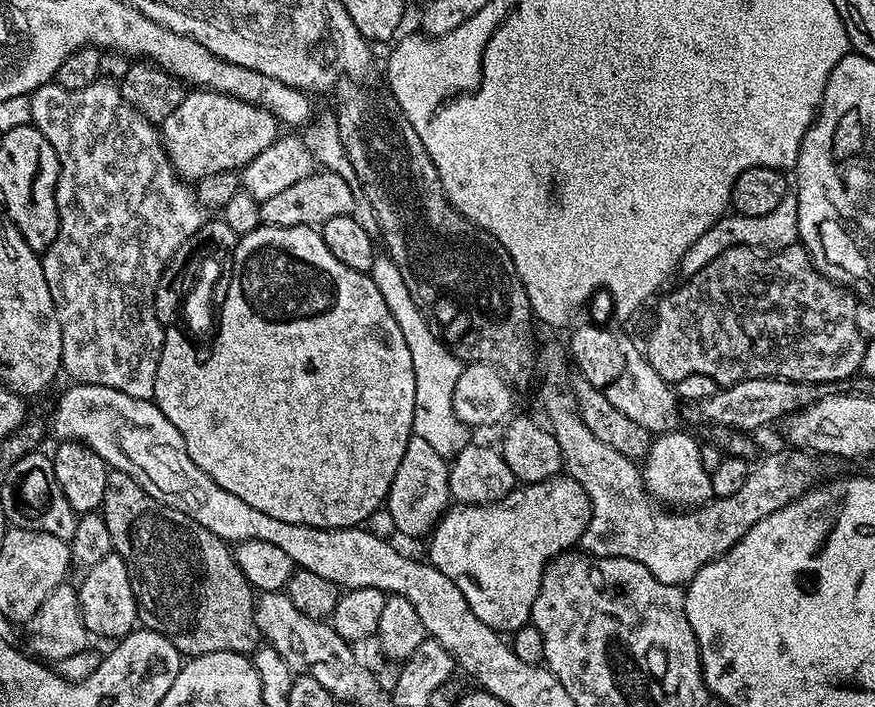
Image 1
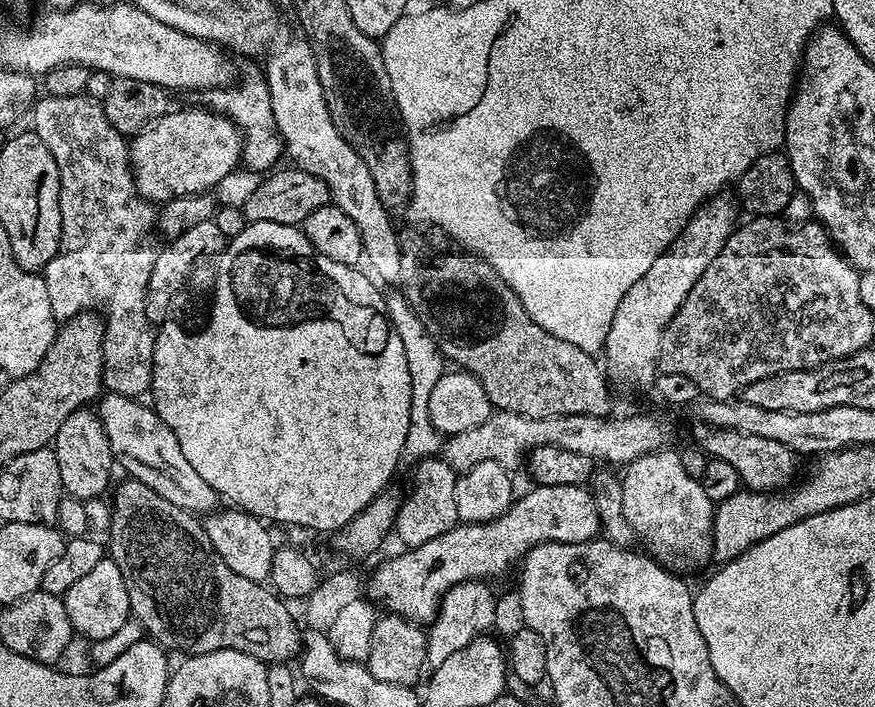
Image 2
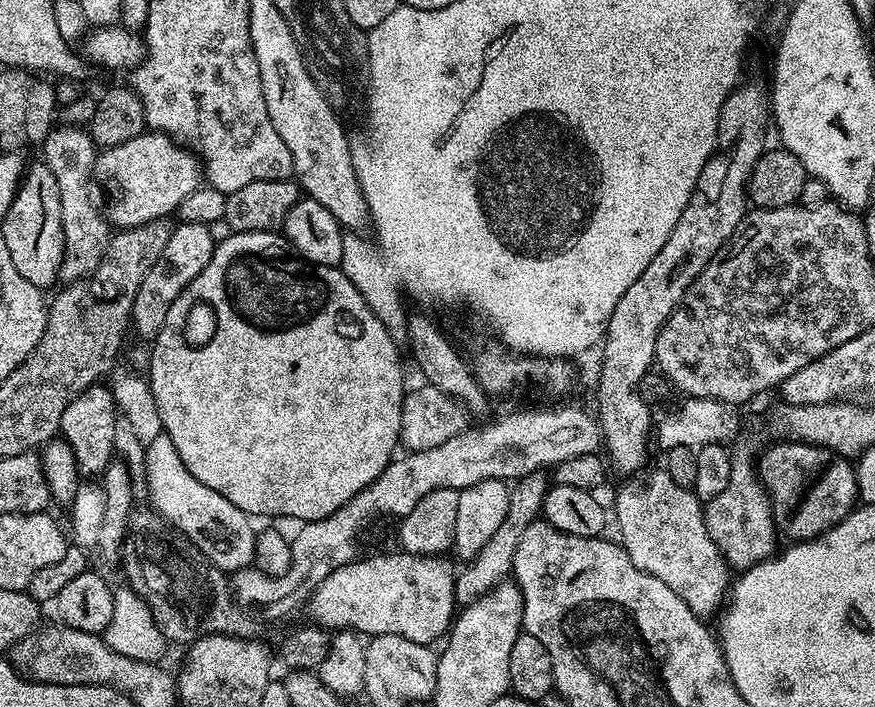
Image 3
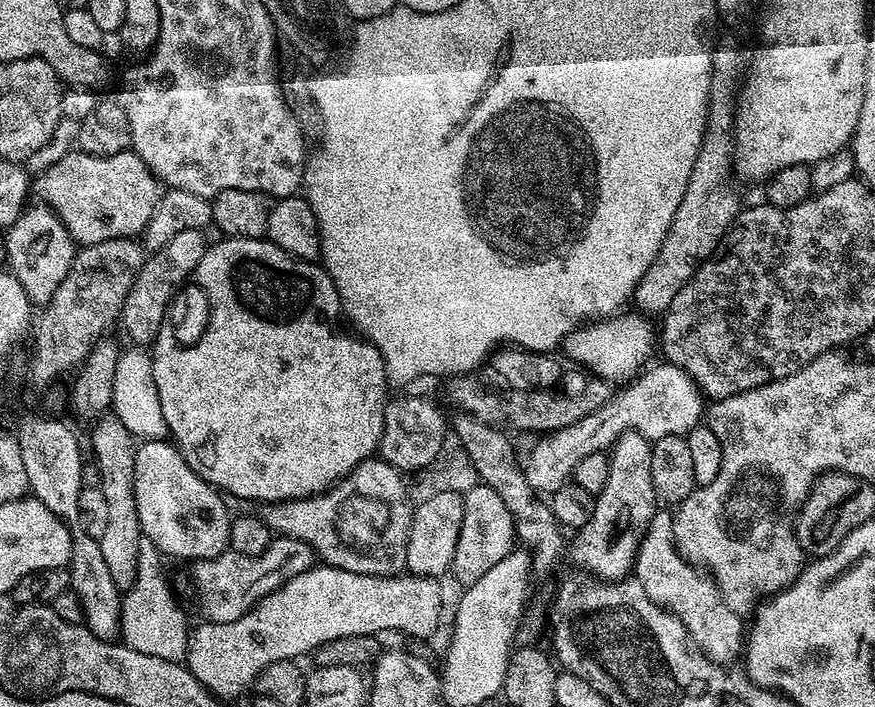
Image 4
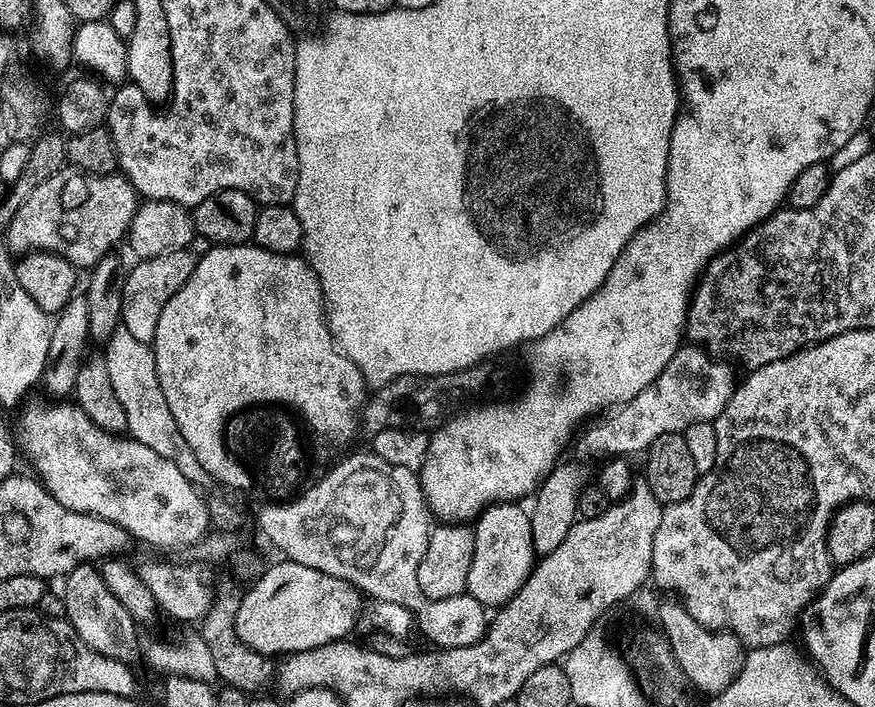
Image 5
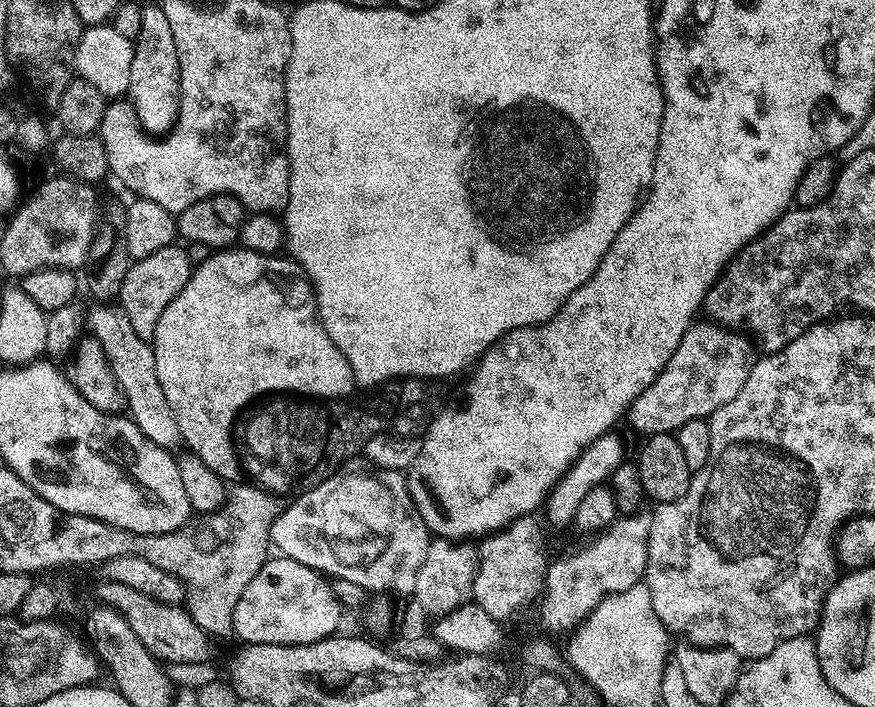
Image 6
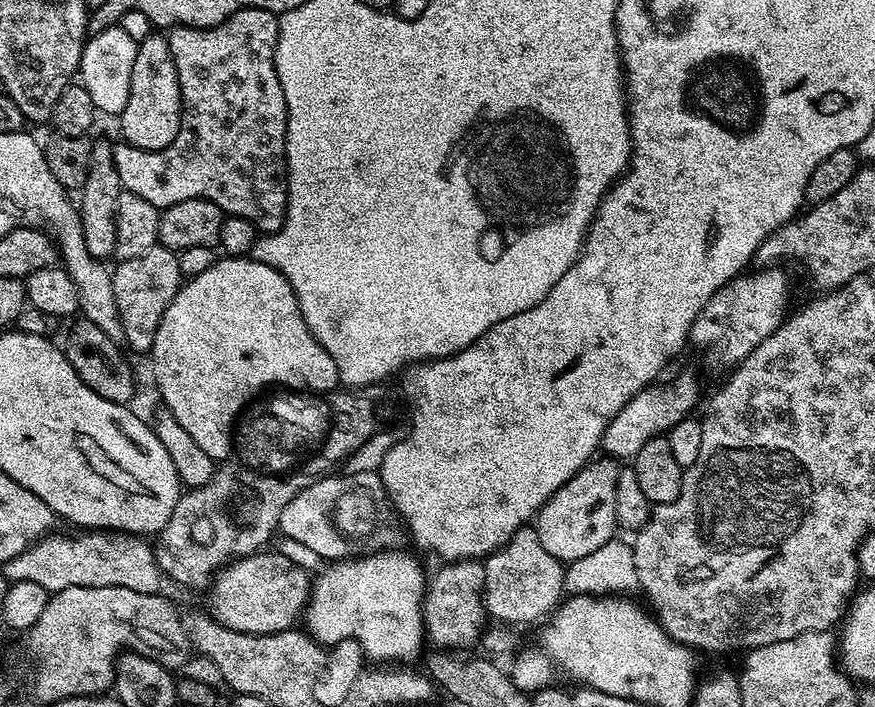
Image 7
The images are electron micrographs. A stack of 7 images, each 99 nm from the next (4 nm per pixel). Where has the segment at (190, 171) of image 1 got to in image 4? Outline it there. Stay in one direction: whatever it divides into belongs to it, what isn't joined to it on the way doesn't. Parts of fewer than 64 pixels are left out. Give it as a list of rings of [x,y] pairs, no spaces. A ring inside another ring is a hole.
[[[79,150],[66,153],[56,165],[42,174],[47,203],[51,205],[66,226],[77,245],[87,246],[114,238],[136,238],[150,222],[162,195],[161,181],[142,162],[142,158],[129,150],[113,156],[91,156]]]

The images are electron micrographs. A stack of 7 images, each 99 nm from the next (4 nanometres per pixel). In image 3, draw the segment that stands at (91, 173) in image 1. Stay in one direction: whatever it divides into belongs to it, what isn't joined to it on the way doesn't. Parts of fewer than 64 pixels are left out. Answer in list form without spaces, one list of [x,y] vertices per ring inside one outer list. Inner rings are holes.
[[[56,126],[45,137],[42,149],[44,149],[43,163],[52,171],[60,187],[64,227],[64,264],[60,267],[60,276],[80,278],[76,276],[82,275],[84,271],[85,275],[89,271],[88,260],[95,261],[103,253],[104,246],[110,239],[110,228],[105,217],[104,220],[100,217],[99,210],[92,205],[92,200],[88,197],[88,172],[90,176],[90,169],[94,164],[94,155],[92,156],[94,145],[83,131],[75,127]]]

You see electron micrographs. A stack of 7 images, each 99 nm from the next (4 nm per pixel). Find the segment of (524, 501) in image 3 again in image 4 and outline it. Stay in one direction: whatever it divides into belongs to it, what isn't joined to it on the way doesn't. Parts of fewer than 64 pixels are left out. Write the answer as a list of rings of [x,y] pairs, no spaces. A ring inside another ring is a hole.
[[[660,362],[657,368],[651,368],[637,375],[626,386],[629,388],[613,394],[607,402],[598,406],[598,410],[586,414],[570,426],[541,435],[537,439],[540,441],[529,450],[528,461],[525,459],[522,464],[526,482],[530,482],[537,494],[554,493],[569,483],[578,462],[582,462],[586,454],[599,457],[607,453],[623,432],[637,432],[654,442],[667,435],[687,437],[690,429],[701,423],[706,412],[706,397],[700,387],[673,364]]]

